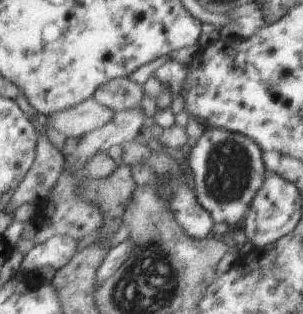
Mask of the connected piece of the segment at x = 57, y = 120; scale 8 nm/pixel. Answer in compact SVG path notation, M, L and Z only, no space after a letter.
M90 97L72 108L44 116L50 126L67 137L87 135L110 122L115 112Z

